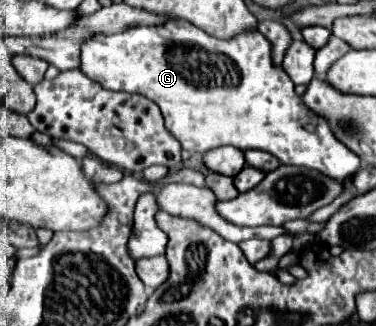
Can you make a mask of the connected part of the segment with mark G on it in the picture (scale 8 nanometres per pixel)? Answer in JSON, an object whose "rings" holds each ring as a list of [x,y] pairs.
{"rings":[[[178,19],[176,23],[166,21],[164,25],[130,27],[120,35],[96,35],[82,47],[80,69],[90,79],[96,79],[104,89],[138,93],[152,99],[164,115],[166,129],[186,151],[206,153],[222,145],[232,145],[242,151],[260,149],[272,153],[282,165],[318,169],[332,179],[352,177],[360,169],[360,157],[334,137],[328,119],[316,115],[304,105],[286,71],[280,65],[274,65],[270,51],[272,43],[260,31],[246,31],[222,41],[200,31],[196,25]]]}

